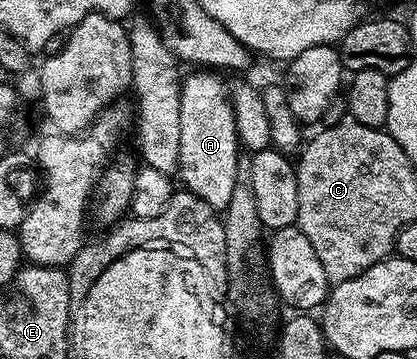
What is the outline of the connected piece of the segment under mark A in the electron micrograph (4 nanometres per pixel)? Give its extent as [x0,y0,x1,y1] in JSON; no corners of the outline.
[177,71,241,211]

